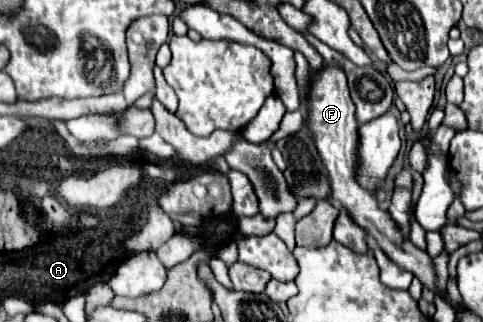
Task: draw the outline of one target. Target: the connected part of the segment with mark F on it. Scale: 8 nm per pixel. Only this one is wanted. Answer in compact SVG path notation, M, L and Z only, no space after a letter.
M328 66L312 76L312 86L310 86L310 96L308 96L308 126L314 134L316 148L324 160L326 172L330 176L330 186L332 186L332 198L342 202L342 206L350 212L354 222L364 228L370 236L378 240L378 246L394 260L398 266L410 270L414 276L420 278L420 282L428 288L434 290L434 268L432 260L426 252L418 250L408 238L404 238L390 218L386 210L378 208L376 196L372 196L368 190L360 188L354 180L354 166L356 166L356 146L358 146L358 122L354 118L354 104L348 92L346 84L346 74L336 68Z

